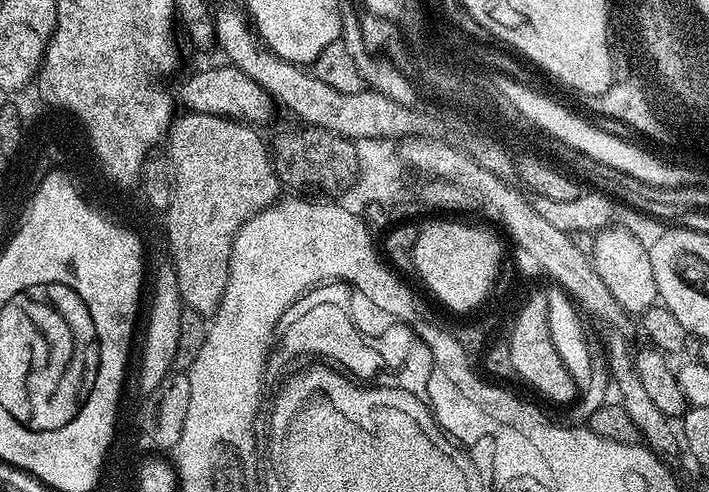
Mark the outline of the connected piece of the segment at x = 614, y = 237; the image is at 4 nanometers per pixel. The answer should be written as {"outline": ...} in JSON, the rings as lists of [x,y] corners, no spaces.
{"outline":[[[616,226],[603,228],[596,232],[594,237],[590,259],[598,278],[602,278],[606,290],[610,290],[614,302],[618,302],[618,306],[628,314],[642,314],[646,309],[653,307],[658,297],[654,282],[654,266],[650,266],[650,254],[646,244],[634,233]]]}

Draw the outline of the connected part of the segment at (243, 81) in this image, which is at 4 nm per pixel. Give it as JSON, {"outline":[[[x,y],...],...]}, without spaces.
{"outline":[[[225,66],[226,68],[204,68],[193,76],[188,76],[177,88],[174,96],[181,109],[202,114],[225,116],[228,120],[239,120],[249,126],[261,126],[272,116],[274,101],[266,90],[247,77],[242,70]]]}

